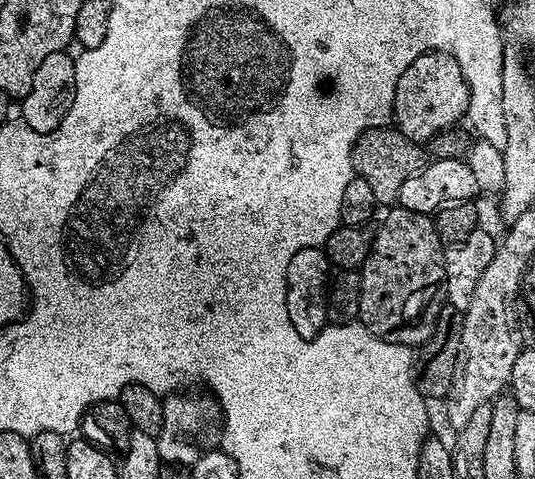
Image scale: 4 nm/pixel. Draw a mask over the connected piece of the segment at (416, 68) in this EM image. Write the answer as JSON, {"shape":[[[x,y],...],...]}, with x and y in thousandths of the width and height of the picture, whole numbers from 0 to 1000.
{"shape":[[[839,109],[787,113],[748,159],[736,194],[735,261],[755,286],[783,301],[802,299],[824,271],[858,261],[879,225],[879,186]]]}

